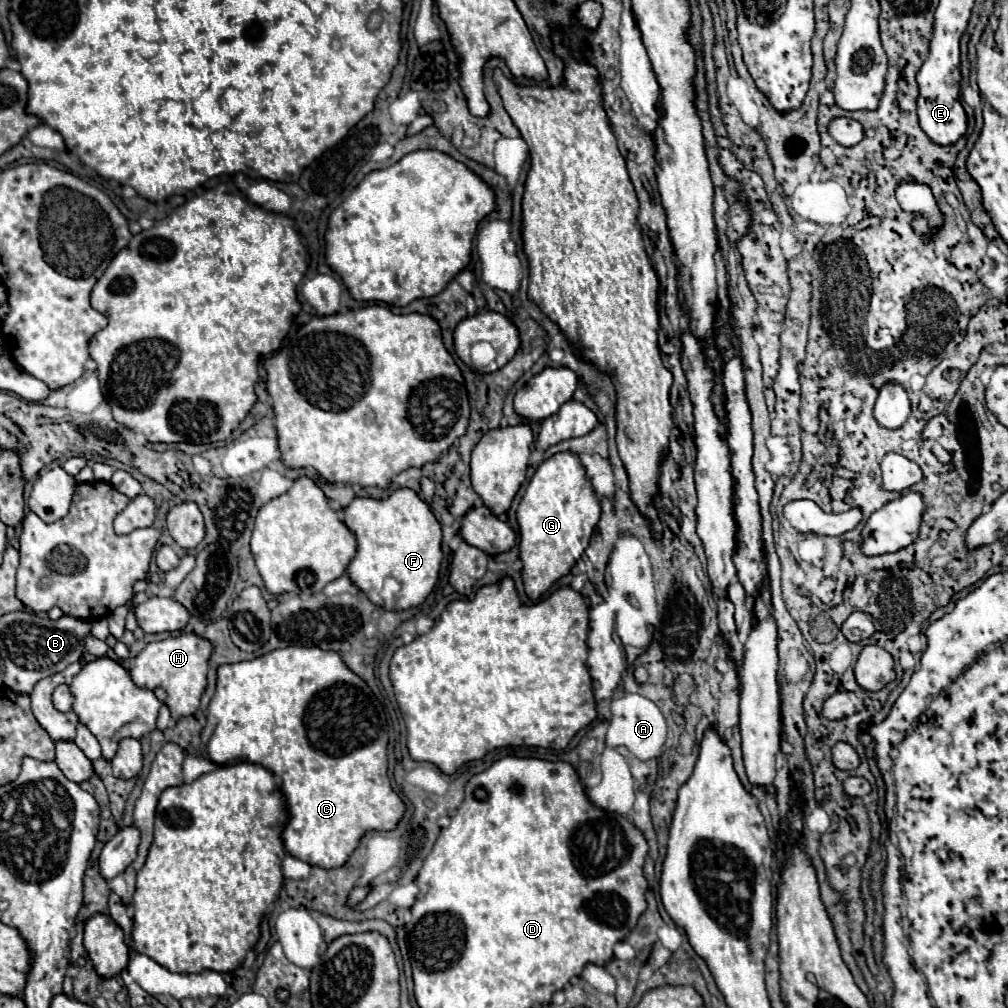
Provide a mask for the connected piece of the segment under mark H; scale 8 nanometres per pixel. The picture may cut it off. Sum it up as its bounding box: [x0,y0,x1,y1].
[130,632,212,718]

